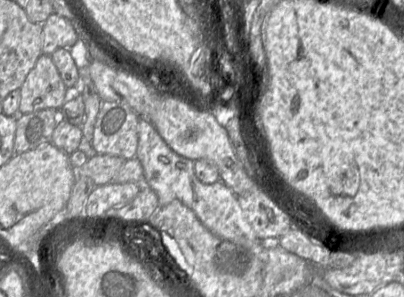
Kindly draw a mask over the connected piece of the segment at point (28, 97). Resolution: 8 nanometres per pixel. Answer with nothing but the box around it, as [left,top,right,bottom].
[19,54,65,114]

